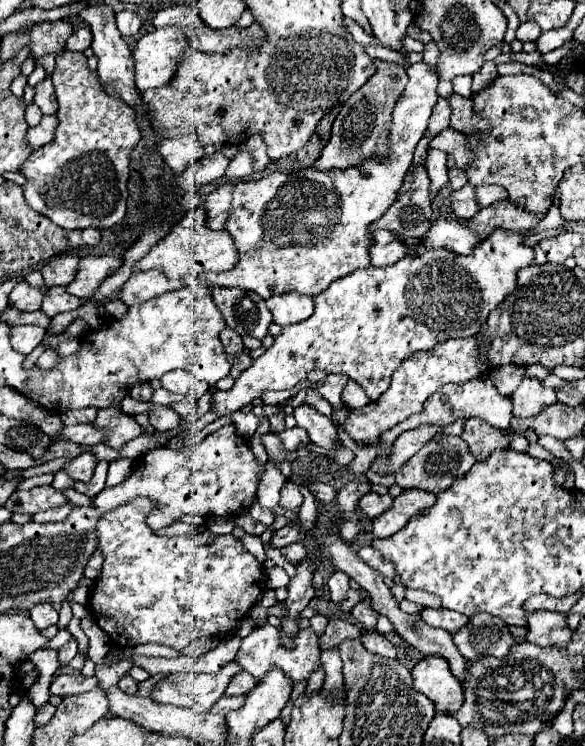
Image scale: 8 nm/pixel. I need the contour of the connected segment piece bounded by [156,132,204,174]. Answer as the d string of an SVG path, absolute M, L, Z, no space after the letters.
M186 134L182 138L170 138L170 140L162 140L158 144L158 154L162 156L162 160L174 170L174 174L182 174L194 160L202 158L202 144L198 140L198 136Z

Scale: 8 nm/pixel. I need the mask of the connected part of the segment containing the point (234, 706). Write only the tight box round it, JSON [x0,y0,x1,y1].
[212,696,246,716]

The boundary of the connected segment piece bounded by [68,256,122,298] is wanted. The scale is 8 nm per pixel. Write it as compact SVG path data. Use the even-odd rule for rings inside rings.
M88 256L82 258L82 264L78 264L78 272L74 282L68 284L68 292L76 298L90 298L98 290L98 286L104 282L110 270L120 268L122 260L114 256Z

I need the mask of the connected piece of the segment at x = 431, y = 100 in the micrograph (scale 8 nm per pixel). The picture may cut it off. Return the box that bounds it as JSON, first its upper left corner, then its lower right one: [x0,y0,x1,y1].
[198,62,438,298]

